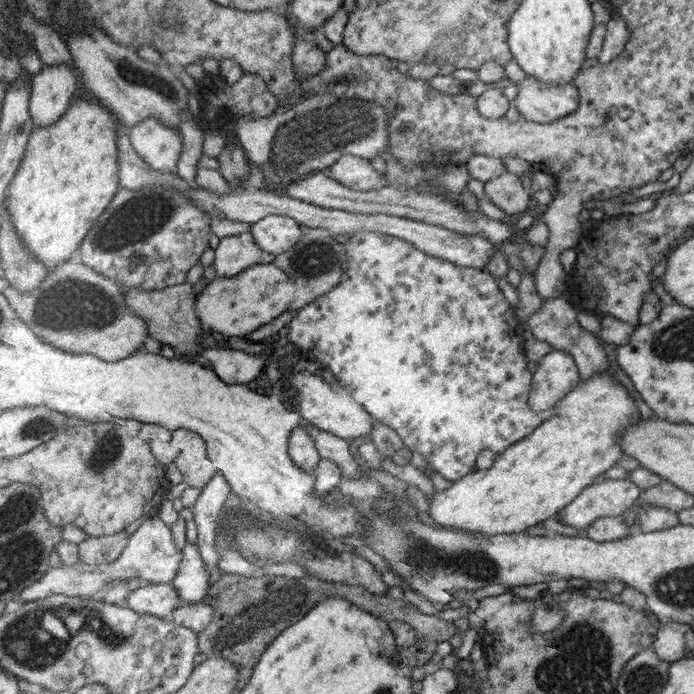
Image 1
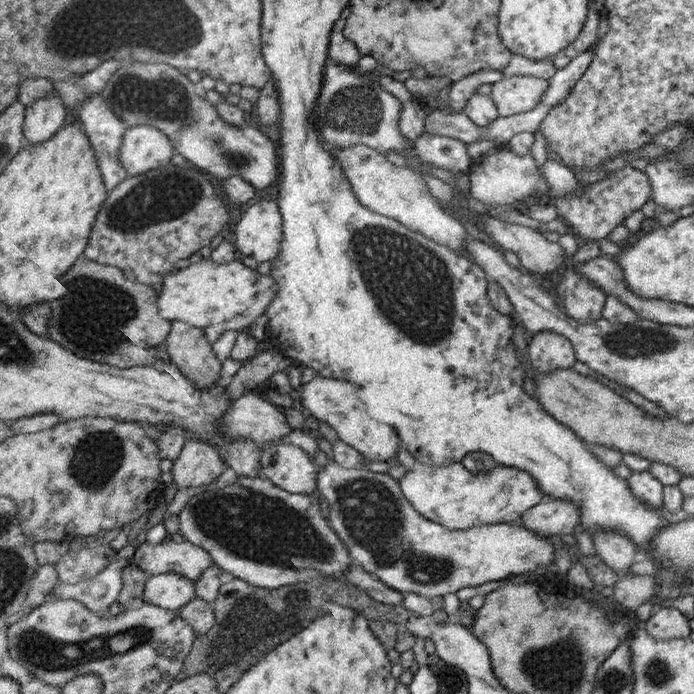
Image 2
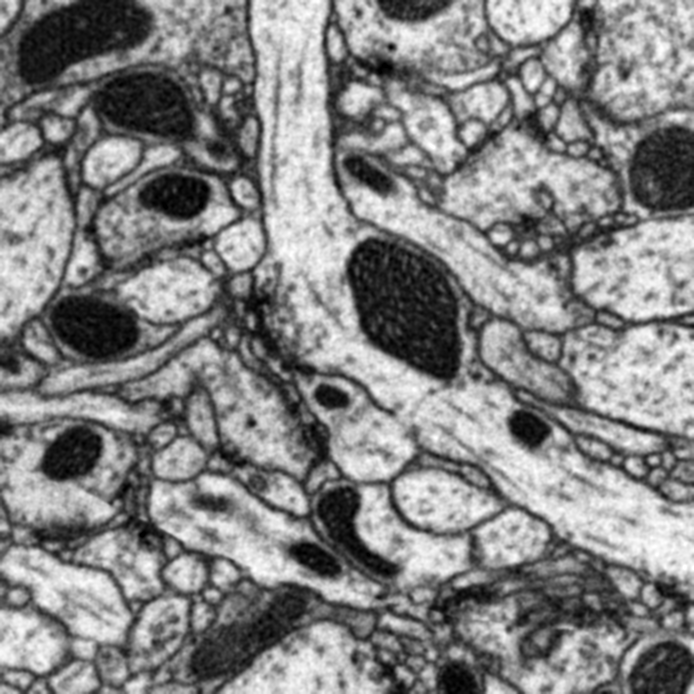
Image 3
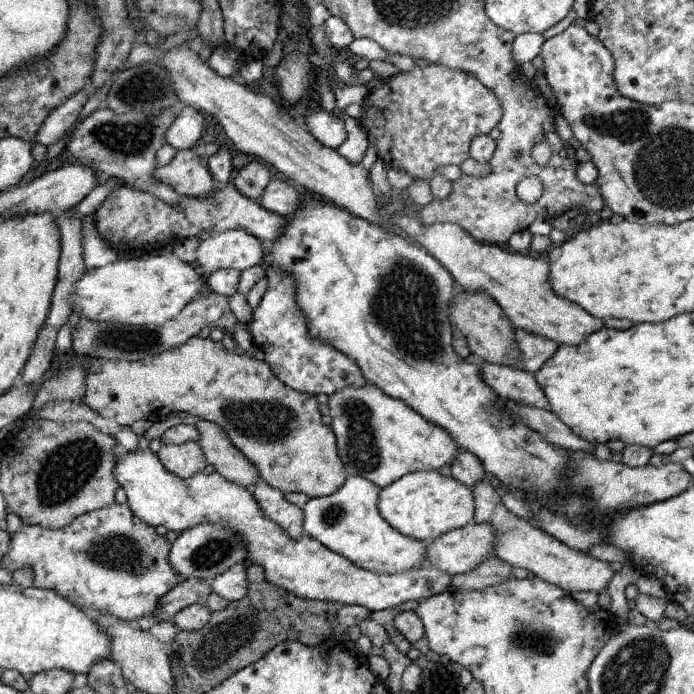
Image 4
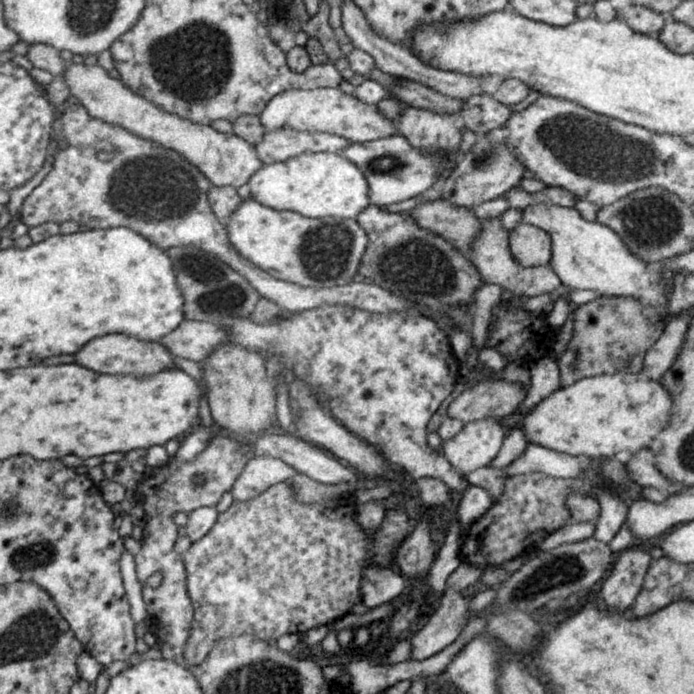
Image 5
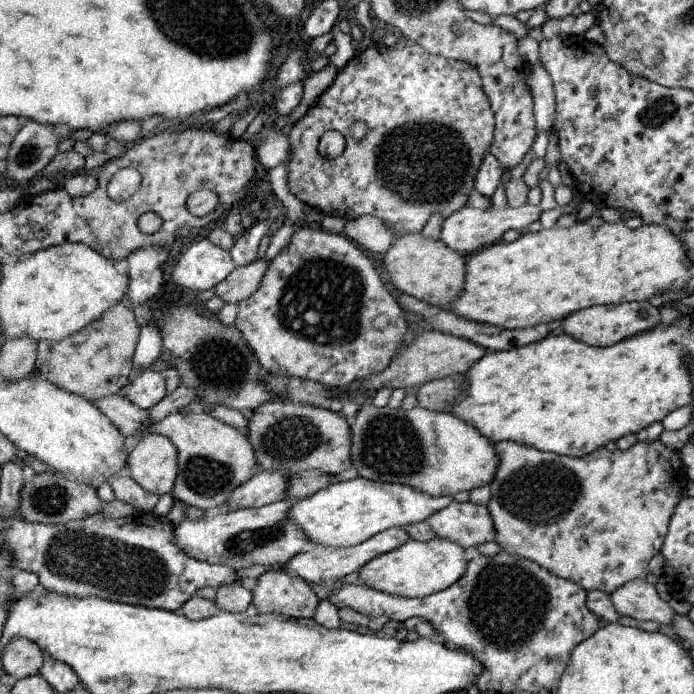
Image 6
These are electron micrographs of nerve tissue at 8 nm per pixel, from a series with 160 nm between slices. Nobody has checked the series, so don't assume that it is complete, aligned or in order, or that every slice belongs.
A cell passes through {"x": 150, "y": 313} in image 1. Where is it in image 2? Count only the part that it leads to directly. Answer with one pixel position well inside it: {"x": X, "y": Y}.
{"x": 189, "y": 347}

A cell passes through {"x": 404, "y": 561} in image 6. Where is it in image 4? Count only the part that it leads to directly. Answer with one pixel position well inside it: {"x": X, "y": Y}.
{"x": 310, "y": 570}

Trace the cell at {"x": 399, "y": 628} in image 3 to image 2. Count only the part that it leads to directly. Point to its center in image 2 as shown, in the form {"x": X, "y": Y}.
{"x": 454, "y": 643}

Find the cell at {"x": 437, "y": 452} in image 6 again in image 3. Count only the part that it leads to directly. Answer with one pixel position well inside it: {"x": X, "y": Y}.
{"x": 368, "y": 445}

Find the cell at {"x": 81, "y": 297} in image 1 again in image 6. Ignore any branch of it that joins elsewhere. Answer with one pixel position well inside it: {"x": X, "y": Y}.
{"x": 244, "y": 280}

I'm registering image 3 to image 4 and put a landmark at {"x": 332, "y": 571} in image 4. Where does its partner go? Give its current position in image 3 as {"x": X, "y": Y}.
{"x": 324, "y": 569}

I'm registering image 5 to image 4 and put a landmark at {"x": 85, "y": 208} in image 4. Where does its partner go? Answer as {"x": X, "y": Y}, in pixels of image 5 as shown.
{"x": 600, "y": 501}

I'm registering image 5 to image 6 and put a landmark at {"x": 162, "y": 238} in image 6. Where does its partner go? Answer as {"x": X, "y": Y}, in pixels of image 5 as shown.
{"x": 525, "y": 467}

